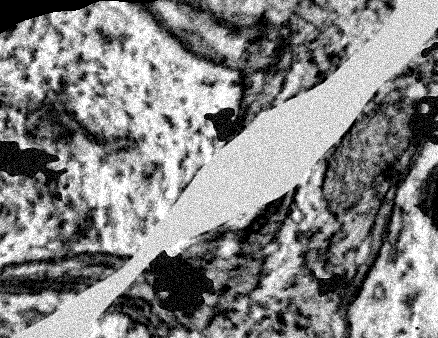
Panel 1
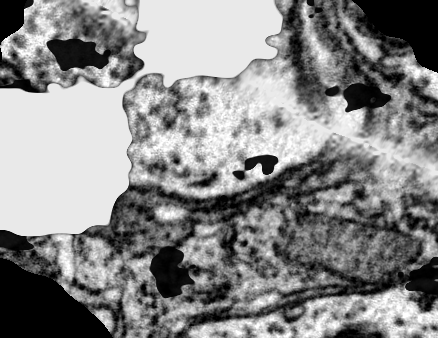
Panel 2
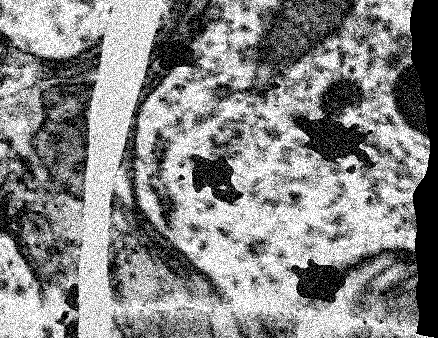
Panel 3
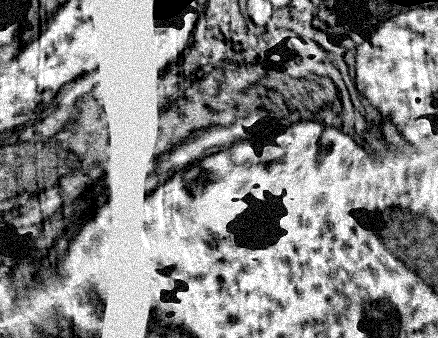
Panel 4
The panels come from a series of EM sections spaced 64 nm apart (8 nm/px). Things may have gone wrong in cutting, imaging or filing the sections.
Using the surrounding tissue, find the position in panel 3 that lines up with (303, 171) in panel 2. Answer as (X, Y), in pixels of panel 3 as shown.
(222, 290)

